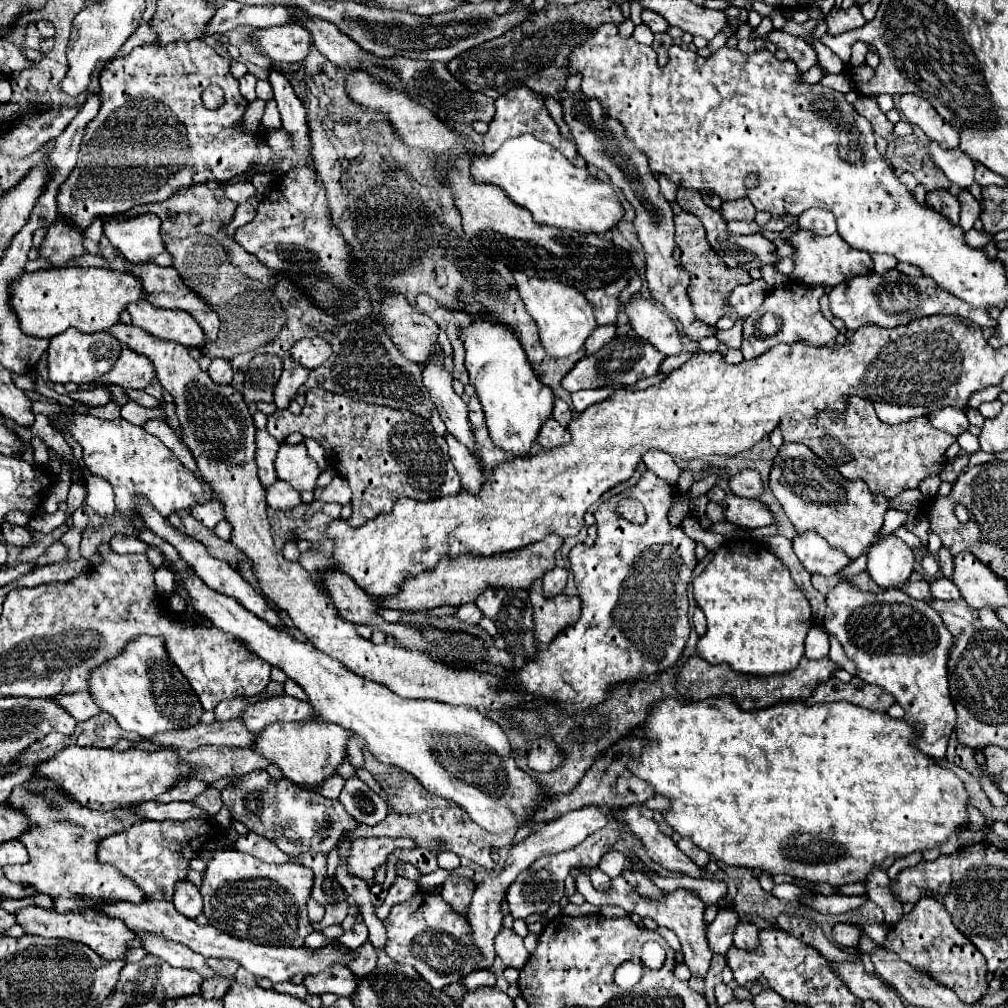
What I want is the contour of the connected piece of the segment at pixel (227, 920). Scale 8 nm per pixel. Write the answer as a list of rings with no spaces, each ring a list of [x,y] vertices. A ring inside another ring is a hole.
[[[216,849],[204,873],[200,895],[210,925],[224,933],[246,941],[258,941],[258,945],[302,947],[304,939],[314,931],[306,911],[312,887],[314,873],[304,865],[268,865],[236,849]]]

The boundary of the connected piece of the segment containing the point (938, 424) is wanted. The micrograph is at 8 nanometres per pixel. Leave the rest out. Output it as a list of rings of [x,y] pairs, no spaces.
[[[950,407],[940,409],[936,413],[930,413],[928,417],[930,417],[930,425],[934,425],[934,429],[946,431],[946,433],[950,433],[954,437],[958,437],[960,433],[964,433],[968,429],[968,425],[970,425],[968,419],[966,419],[966,415],[962,411],[950,409]]]

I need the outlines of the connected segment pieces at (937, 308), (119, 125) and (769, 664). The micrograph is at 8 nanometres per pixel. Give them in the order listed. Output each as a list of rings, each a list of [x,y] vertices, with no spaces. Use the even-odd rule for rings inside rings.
[[[888,269],[884,275],[866,273],[862,277],[842,281],[842,285],[836,285],[830,291],[828,299],[832,315],[842,319],[844,327],[850,331],[856,331],[862,325],[878,325],[888,329],[930,315],[956,315],[978,323],[982,329],[996,327],[996,321],[988,315],[986,309],[974,309],[972,305],[966,305],[966,301],[958,301],[958,297],[946,293],[944,289],[938,289],[938,285],[930,281],[930,277],[908,277],[898,269]]]
[[[174,41],[170,45],[140,45],[136,47],[134,51],[130,51],[126,57],[116,57],[112,59],[102,75],[100,75],[100,87],[102,87],[102,93],[100,93],[100,111],[98,115],[86,125],[86,133],[82,137],[82,145],[80,145],[80,151],[78,151],[78,165],[74,167],[74,171],[70,173],[70,177],[60,185],[60,191],[58,191],[58,213],[60,217],[66,217],[66,221],[70,221],[72,225],[78,225],[78,229],[86,229],[94,217],[98,215],[114,215],[114,213],[120,213],[120,211],[128,211],[136,205],[142,205],[142,203],[156,203],[156,201],[164,201],[168,199],[170,195],[174,195],[176,191],[180,189],[188,189],[196,183],[206,183],[206,181],[218,181],[218,183],[226,183],[234,177],[240,177],[244,175],[246,171],[250,171],[252,167],[256,167],[256,159],[254,159],[254,153],[258,151],[258,145],[260,145],[260,139],[262,135],[252,135],[252,133],[242,133],[236,129],[236,123],[242,119],[242,113],[246,111],[246,99],[240,95],[238,91],[238,81],[232,77],[230,73],[230,59],[228,57],[222,57],[218,55],[212,47],[208,47],[204,41]],[[208,85],[218,85],[224,89],[226,93],[226,103],[216,109],[216,111],[208,111],[204,105],[202,105],[202,91],[208,87]]]
[[[734,541],[722,545],[706,569],[692,581],[694,599],[708,619],[708,631],[698,639],[696,653],[718,665],[728,663],[734,671],[752,675],[774,675],[796,669],[804,657],[804,639],[812,627],[812,609],[808,599],[796,587],[788,567],[760,541]]]

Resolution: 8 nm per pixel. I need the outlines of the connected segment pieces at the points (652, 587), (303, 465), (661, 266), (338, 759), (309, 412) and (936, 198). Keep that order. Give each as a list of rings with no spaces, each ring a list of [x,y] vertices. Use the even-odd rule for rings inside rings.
[[[646,471],[636,487],[596,509],[598,539],[592,547],[576,545],[568,555],[582,599],[582,615],[534,661],[512,673],[518,689],[560,701],[564,713],[580,713],[604,701],[614,685],[648,679],[678,663],[690,637],[686,587],[698,559],[694,555],[696,541],[682,527],[668,523],[672,501],[674,489]],[[626,497],[644,503],[648,515],[644,525],[634,525],[616,513],[618,503]]]
[[[282,443],[276,453],[276,475],[278,479],[290,483],[296,491],[314,491],[320,469],[316,461],[306,453],[304,443]]]
[[[560,89],[560,101],[562,101],[562,107],[564,107],[566,125],[570,127],[570,133],[574,137],[576,145],[578,145],[578,153],[588,163],[606,171],[610,175],[610,181],[618,189],[622,189],[622,193],[628,197],[628,201],[636,209],[634,227],[636,227],[638,239],[640,239],[644,253],[646,253],[646,281],[648,281],[648,289],[650,289],[652,299],[662,303],[664,309],[668,313],[672,313],[682,323],[684,335],[690,341],[700,341],[702,337],[714,335],[716,329],[698,321],[694,311],[692,311],[690,297],[686,293],[688,273],[682,269],[680,261],[672,257],[672,251],[676,247],[676,243],[674,243],[674,223],[672,223],[674,213],[670,209],[670,203],[660,193],[658,181],[656,181],[656,177],[654,177],[654,173],[652,173],[652,169],[646,161],[646,155],[638,153],[638,149],[634,149],[634,145],[630,145],[630,139],[626,137],[622,123],[608,119],[606,111],[602,109],[602,105],[598,105],[598,101],[592,101],[582,91],[570,93],[568,89]]]
[[[274,723],[256,735],[252,749],[276,765],[286,779],[298,785],[320,785],[344,763],[348,733],[332,723]]]
[[[310,389],[300,415],[288,409],[276,409],[268,417],[266,431],[280,443],[290,433],[298,431],[324,447],[328,465],[344,477],[352,489],[350,525],[354,527],[364,525],[378,513],[390,511],[394,501],[402,495],[428,501],[462,489],[458,473],[448,457],[448,445],[444,437],[434,433],[430,417],[426,419],[386,405],[366,405],[324,389]]]
[[[930,191],[926,203],[932,205],[932,209],[938,209],[938,213],[942,213],[952,225],[958,225],[960,203],[950,191]]]

